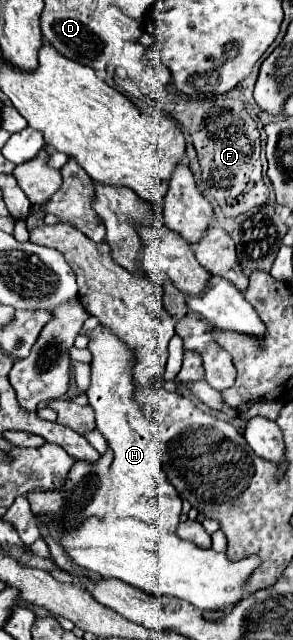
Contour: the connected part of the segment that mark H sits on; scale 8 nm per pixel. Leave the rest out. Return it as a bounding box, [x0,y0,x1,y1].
[86,325,182,533]

